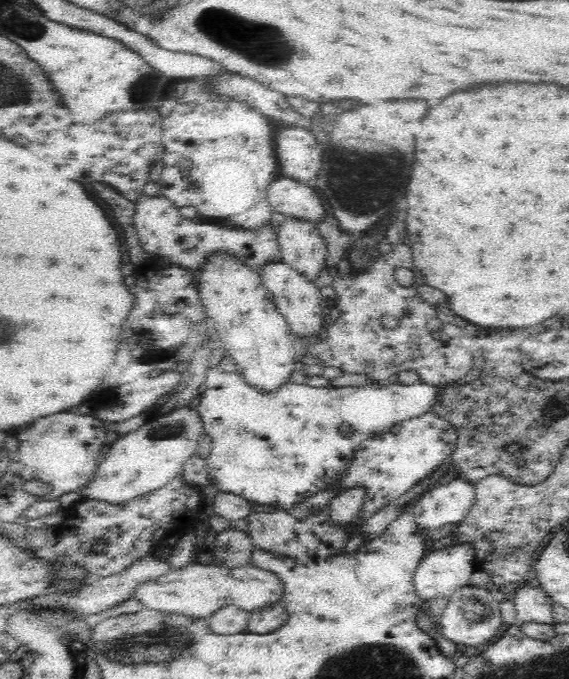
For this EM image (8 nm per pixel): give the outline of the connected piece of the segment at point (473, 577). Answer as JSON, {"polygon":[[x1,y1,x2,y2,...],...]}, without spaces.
{"polygon":[[445,541,446,544,436,546,434,552,426,552,422,562,414,570,414,592,422,599,425,605,429,600,438,597,449,597,458,587,474,583,479,580,474,570,474,549,468,544]]}

